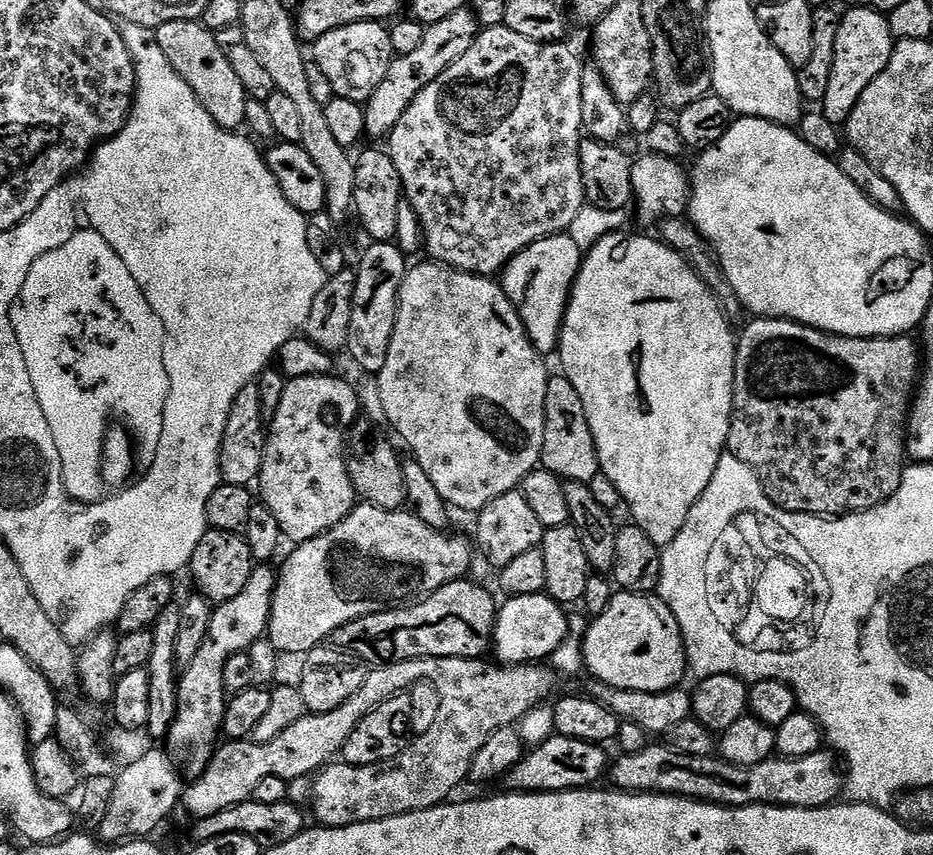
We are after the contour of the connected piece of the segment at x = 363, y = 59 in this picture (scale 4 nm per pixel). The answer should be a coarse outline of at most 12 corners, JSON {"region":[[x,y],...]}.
{"region":[[378,20],[314,42],[314,63],[338,96],[367,98],[394,59]]}

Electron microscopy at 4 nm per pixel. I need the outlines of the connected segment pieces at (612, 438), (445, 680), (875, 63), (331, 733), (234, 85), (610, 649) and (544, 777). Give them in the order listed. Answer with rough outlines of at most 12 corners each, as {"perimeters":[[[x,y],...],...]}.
{"perimeters":[[[655,236],[560,327],[600,470],[661,548],[726,454],[737,333]],[[441,656],[438,719],[393,760],[313,781],[321,825],[432,808],[551,667]],[[878,8],[840,16],[826,118],[847,125],[886,70],[894,37]],[[419,659],[377,663],[334,710],[270,742],[221,743],[183,789],[194,818],[251,800],[262,778],[309,777],[358,722],[420,683]],[[199,19],[155,29],[158,46],[223,128],[250,97]],[[620,590],[582,664],[622,690],[677,687],[684,639],[665,600]],[[554,734],[507,774],[513,792],[564,792],[605,779],[603,743]]]}

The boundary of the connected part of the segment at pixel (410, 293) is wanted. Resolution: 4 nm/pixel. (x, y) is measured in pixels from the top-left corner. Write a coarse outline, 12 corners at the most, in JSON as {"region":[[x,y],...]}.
{"region":[[404,275],[384,420],[476,514],[541,463],[550,371],[503,283]]}

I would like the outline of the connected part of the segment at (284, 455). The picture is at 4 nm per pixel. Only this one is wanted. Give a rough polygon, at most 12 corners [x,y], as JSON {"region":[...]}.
{"region":[[336,374],[289,379],[270,418],[262,503],[292,542],[358,503]]}

